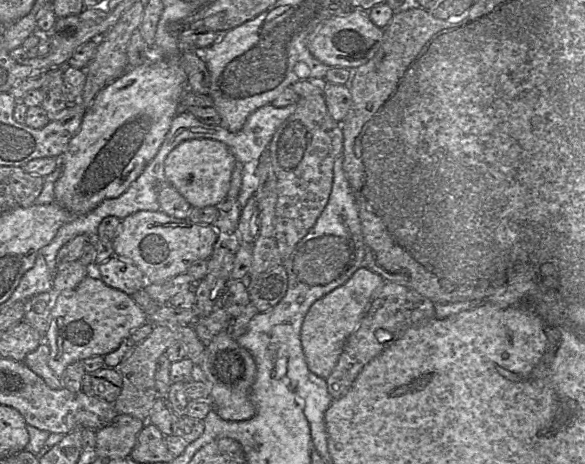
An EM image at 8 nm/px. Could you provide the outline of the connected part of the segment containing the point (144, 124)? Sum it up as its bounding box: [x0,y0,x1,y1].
[55,58,188,216]

